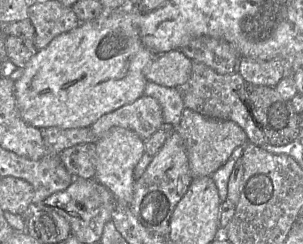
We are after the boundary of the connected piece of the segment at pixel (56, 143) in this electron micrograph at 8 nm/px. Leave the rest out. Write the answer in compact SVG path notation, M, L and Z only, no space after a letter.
M47 127L40 130L46 148L52 155L58 157L67 148L78 144L96 143L98 141L90 127L73 129Z

